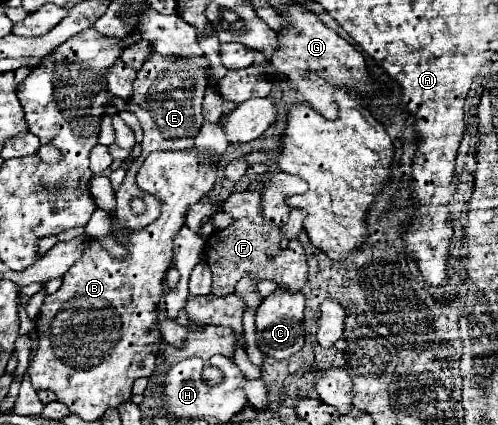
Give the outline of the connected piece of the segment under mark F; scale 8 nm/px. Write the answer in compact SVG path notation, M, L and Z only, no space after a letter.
M252 190L230 194L226 198L224 210L232 214L234 224L226 230L214 232L206 240L204 254L212 270L212 294L216 296L232 294L236 282L244 274L254 274L260 280L272 280L282 288L290 288L292 292L302 290L302 286L308 280L308 264L306 264L306 254L302 244L298 240L292 240L286 250L280 248L280 240L282 240L280 228L262 220L260 196L262 196L260 192L252 192Z

